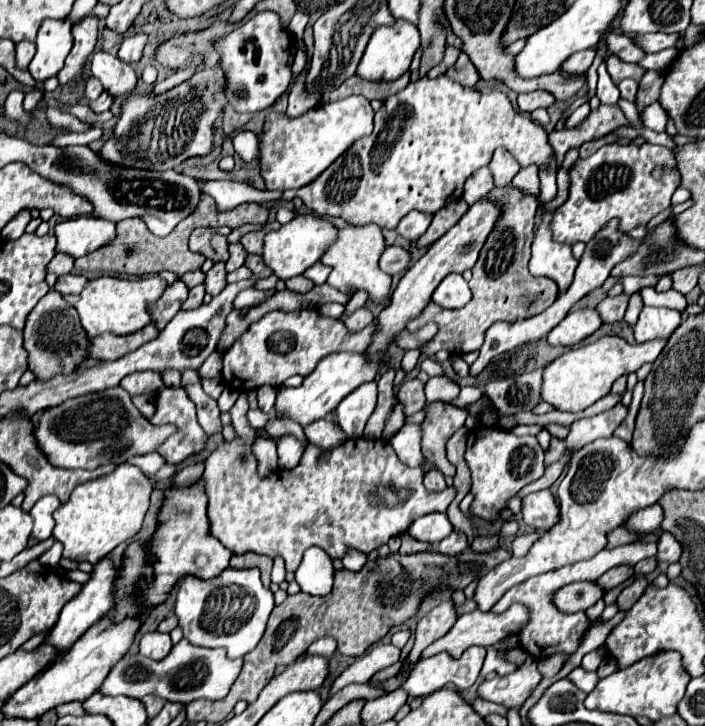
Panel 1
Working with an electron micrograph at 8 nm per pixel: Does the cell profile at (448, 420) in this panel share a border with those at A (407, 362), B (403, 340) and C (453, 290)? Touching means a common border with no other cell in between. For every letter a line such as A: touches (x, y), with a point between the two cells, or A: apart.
A: apart
B: apart
C: apart

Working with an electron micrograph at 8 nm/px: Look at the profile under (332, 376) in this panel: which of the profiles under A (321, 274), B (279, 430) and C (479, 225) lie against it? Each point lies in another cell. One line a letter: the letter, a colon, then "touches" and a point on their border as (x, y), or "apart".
A: apart
B: touches (289, 419)
C: touches (376, 352)

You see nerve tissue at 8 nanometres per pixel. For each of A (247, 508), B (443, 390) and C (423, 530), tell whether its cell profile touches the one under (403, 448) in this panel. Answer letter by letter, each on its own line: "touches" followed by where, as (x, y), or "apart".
A: touches (399, 458)
B: apart
C: apart

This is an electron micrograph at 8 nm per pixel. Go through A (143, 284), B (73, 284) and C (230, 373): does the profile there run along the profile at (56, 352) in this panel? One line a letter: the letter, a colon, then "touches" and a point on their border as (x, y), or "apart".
A: touches (79, 321)
B: touches (58, 292)
C: apart

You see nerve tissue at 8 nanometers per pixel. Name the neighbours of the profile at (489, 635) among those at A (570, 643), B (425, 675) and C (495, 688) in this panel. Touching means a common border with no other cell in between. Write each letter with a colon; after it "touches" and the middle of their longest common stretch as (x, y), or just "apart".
A: touches (514, 603)
B: touches (452, 655)
C: apart

